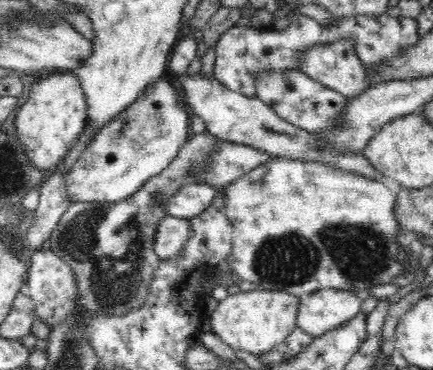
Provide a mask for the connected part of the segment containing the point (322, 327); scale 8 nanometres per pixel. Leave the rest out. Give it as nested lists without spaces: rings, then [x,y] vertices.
[[[317,290],[300,298],[297,327],[310,336],[322,336],[361,314],[362,302],[352,291]]]

